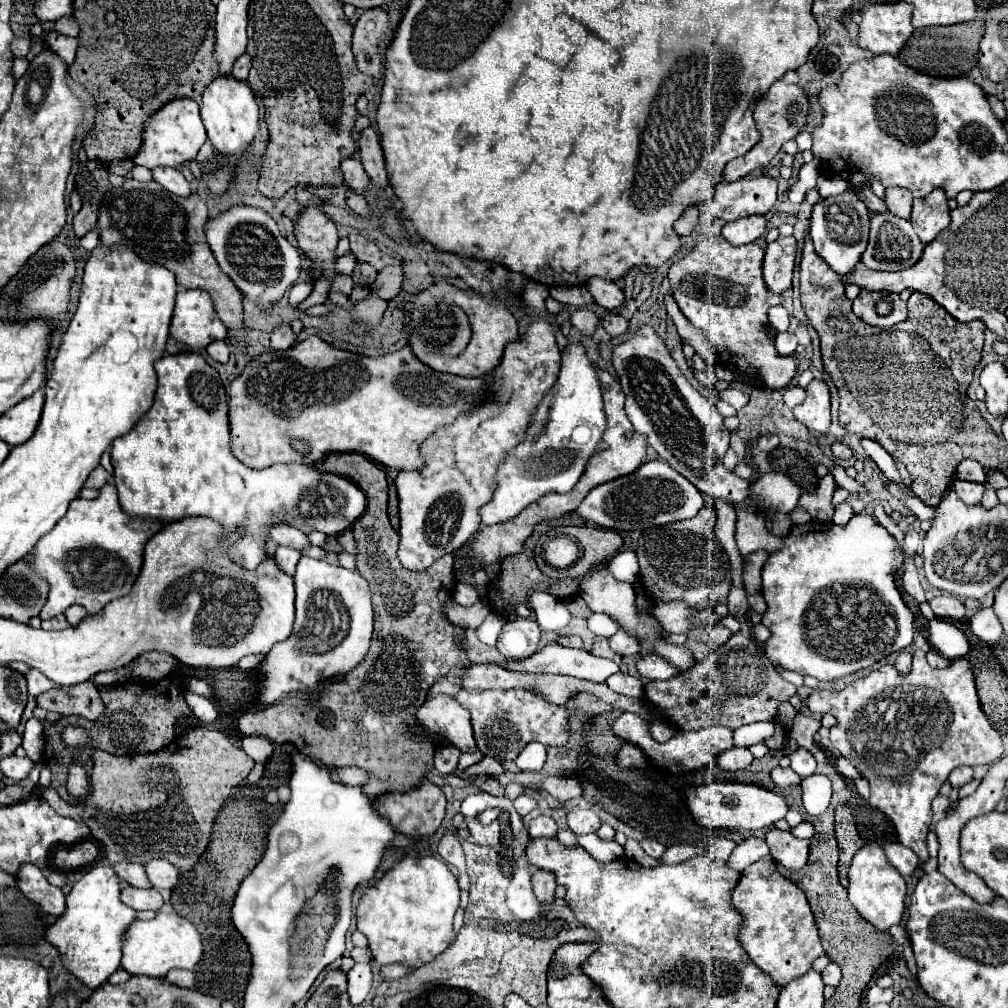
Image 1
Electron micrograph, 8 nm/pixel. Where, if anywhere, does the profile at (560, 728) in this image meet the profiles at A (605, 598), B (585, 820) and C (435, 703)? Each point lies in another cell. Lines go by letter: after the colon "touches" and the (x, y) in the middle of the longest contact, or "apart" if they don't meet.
A: apart
B: apart
C: touches (469, 717)

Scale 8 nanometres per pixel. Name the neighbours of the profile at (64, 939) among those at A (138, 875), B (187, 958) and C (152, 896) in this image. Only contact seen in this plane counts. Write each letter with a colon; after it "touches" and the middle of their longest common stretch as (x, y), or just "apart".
A: touches (117, 873)
B: touches (124, 941)
C: touches (124, 903)

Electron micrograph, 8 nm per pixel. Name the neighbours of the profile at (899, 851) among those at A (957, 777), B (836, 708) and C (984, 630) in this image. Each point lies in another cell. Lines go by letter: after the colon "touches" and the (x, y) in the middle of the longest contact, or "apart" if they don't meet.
A: apart
B: touches (911, 849)
C: apart

